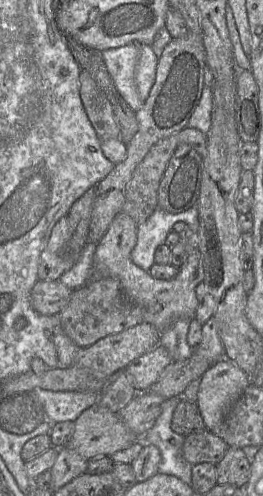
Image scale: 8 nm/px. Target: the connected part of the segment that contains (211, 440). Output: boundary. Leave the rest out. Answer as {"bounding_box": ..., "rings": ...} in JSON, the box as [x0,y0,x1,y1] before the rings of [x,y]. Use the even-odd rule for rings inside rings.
{"bounding_box":[182,429,228,465],"rings":[[[204,429],[184,437],[182,456],[191,465],[204,462],[216,465],[227,449],[228,446],[221,437]]]}

